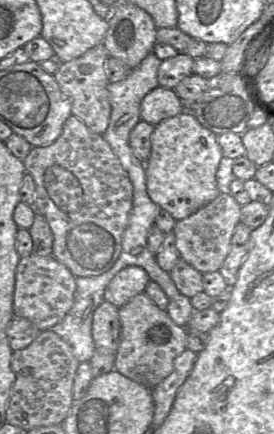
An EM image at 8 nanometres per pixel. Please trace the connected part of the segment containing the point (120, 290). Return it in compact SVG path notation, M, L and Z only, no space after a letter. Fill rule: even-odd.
M128 266L110 281L104 292L104 301L120 308L136 295L144 293L149 282L149 275L143 268Z

